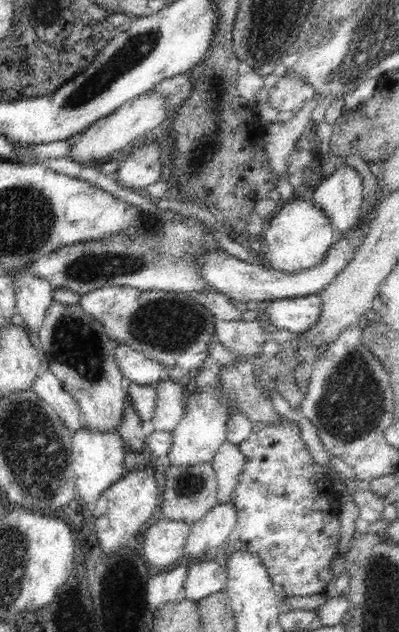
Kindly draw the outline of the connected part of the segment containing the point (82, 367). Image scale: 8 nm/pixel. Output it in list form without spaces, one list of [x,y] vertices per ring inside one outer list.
[[[53,302],[47,308],[38,334],[46,368],[79,403],[84,426],[97,432],[118,430],[123,420],[125,398],[128,396],[124,388],[125,378],[114,357],[118,342],[111,340],[105,327],[85,314],[79,304],[67,306]]]

